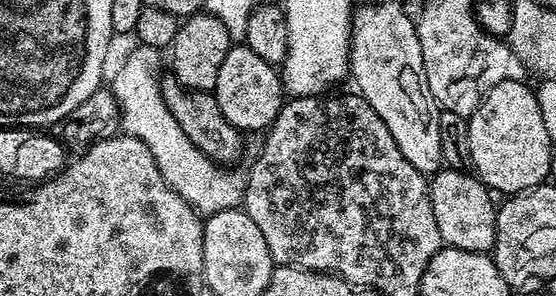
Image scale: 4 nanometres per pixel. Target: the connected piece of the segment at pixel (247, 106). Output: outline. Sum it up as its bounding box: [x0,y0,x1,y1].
[213,45,285,133]

